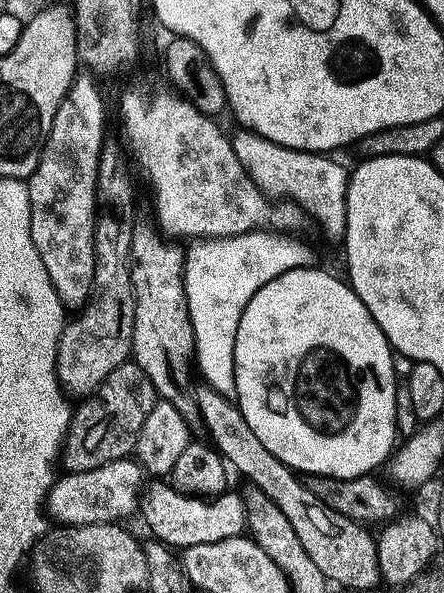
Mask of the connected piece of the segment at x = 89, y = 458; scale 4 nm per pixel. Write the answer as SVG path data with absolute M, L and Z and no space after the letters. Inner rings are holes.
M128 362L120 366L120 370L112 370L101 390L89 397L83 403L86 405L74 413L60 457L65 471L73 474L100 470L100 466L131 459L138 450L140 430L144 430L148 414L152 414L159 403L160 397L152 378L138 364Z

